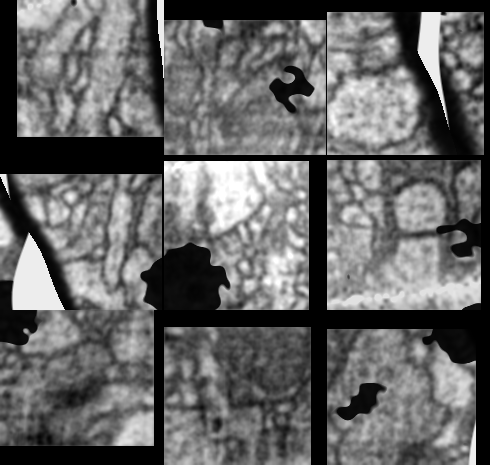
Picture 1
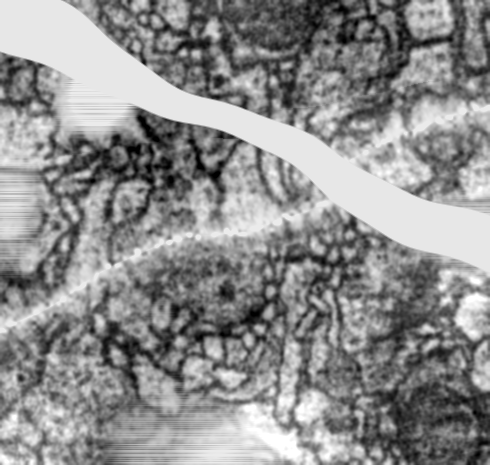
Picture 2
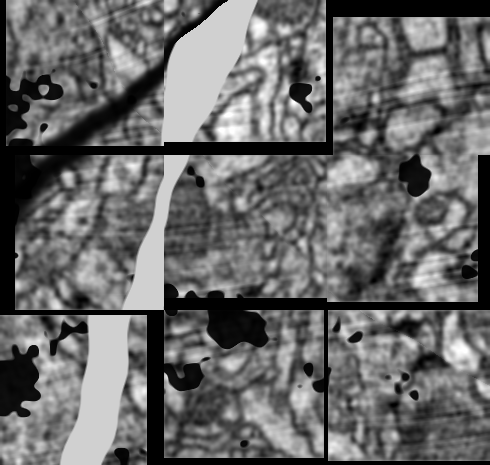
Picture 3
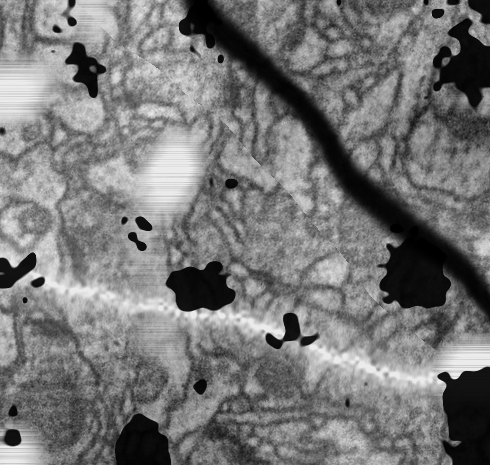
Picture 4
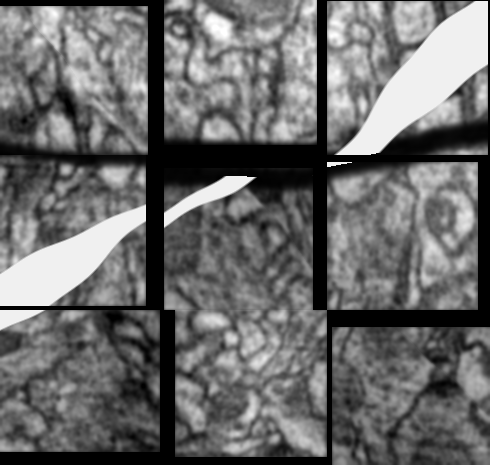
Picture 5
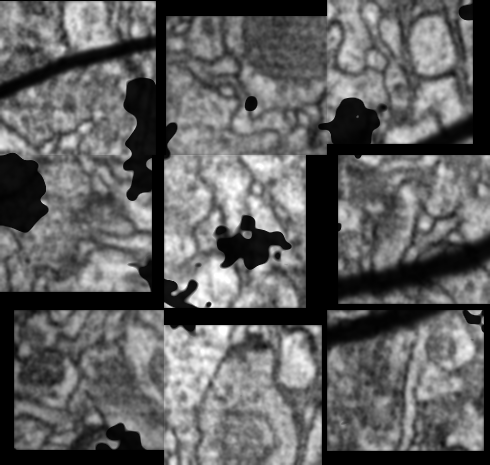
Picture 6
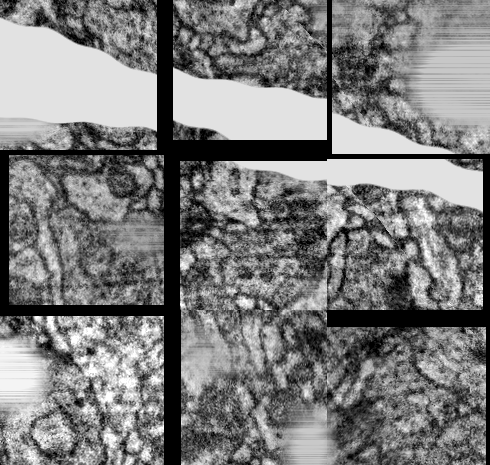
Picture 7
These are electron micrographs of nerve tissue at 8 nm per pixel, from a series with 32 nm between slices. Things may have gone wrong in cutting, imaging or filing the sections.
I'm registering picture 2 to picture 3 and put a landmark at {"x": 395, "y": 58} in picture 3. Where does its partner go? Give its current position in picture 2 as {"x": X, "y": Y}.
{"x": 396, "y": 49}

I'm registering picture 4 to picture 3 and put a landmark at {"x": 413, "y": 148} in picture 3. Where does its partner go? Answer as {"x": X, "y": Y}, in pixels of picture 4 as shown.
{"x": 74, "y": 132}

